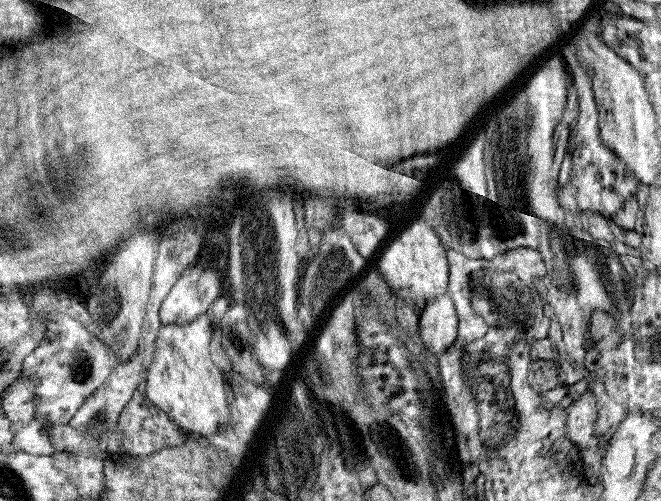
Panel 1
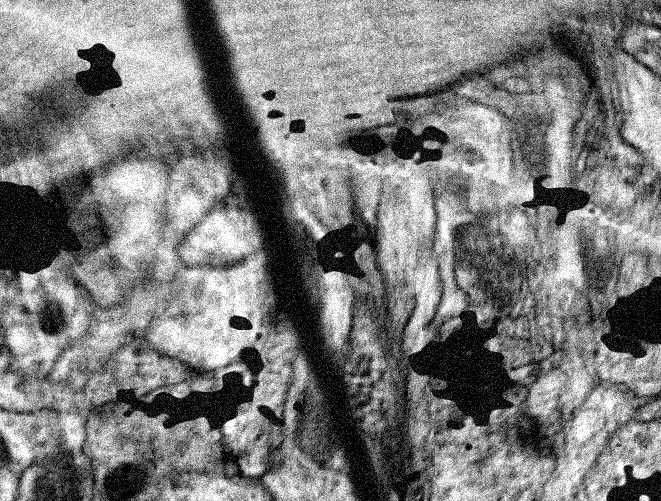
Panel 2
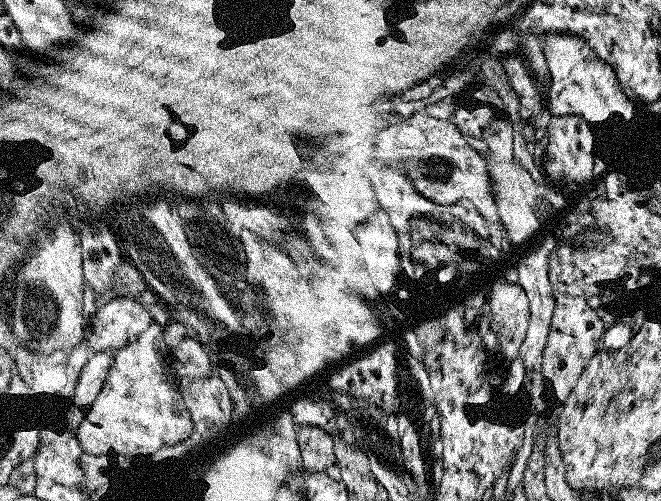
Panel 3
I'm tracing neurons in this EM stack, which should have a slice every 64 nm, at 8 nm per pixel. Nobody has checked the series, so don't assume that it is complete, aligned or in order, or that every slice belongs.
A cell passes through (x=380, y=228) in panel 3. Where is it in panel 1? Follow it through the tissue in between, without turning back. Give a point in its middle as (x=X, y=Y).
(x=437, y=321)

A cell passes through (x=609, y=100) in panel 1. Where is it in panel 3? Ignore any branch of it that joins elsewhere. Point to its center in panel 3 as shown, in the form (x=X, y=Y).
(x=580, y=85)

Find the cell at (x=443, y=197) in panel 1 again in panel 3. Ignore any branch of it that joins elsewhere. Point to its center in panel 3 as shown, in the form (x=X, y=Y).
(x=446, y=170)

